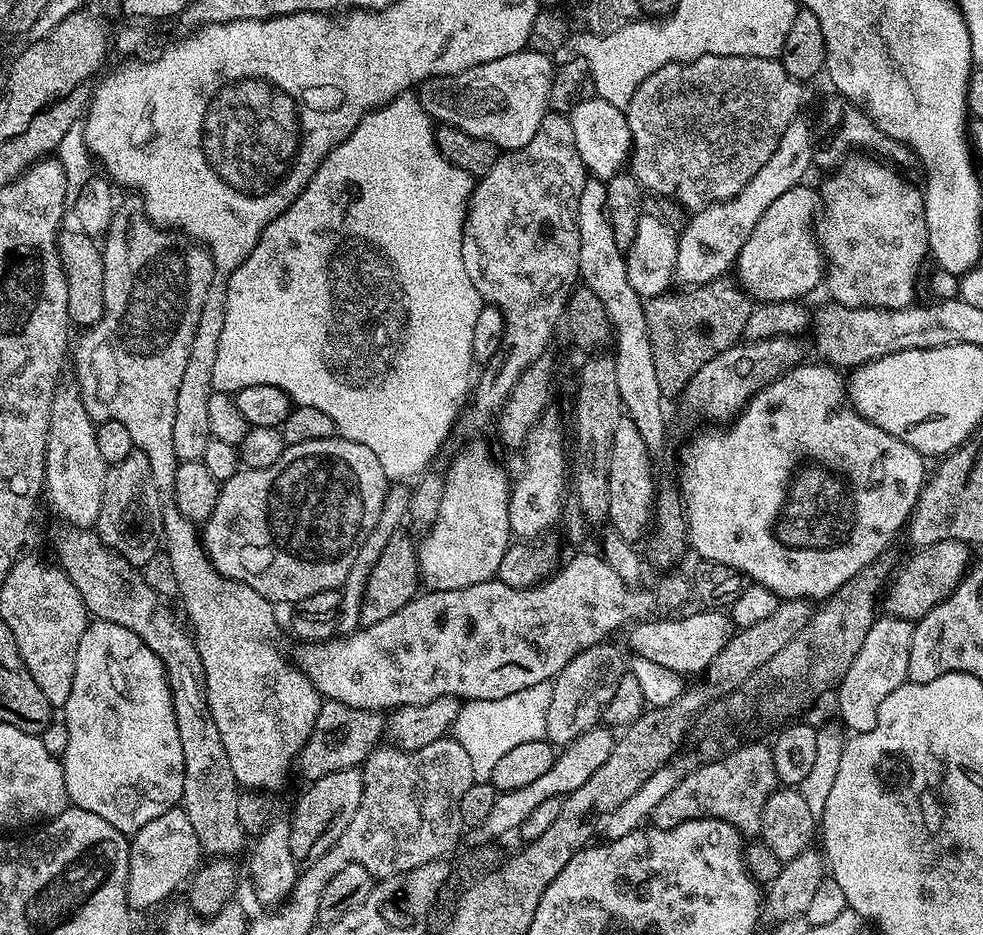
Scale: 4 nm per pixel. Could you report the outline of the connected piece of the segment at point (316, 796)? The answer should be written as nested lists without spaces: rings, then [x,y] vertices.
[[[360,768],[338,770],[334,774],[326,774],[326,778],[318,778],[307,785],[308,789],[300,796],[296,809],[292,812],[292,820],[288,824],[290,830],[290,854],[301,865],[307,866],[312,861],[322,858],[342,838],[342,830],[350,826],[350,818],[358,810],[364,793],[364,774]]]

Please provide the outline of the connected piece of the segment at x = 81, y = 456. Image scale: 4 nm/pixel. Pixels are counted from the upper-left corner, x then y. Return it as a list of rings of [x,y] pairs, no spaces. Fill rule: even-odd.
[[[61,382],[56,385],[56,393],[50,402],[50,426],[46,438],[46,458],[44,459],[44,492],[46,500],[61,517],[63,523],[73,524],[76,528],[91,529],[98,518],[98,510],[102,510],[102,490],[106,490],[106,474],[109,465],[98,451],[96,441],[96,424],[86,414],[86,406],[82,402],[80,387],[74,382]]]

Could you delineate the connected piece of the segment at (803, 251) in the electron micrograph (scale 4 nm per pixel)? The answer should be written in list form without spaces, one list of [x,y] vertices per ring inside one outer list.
[[[801,182],[782,198],[770,202],[766,214],[758,218],[754,234],[746,238],[746,246],[736,256],[734,276],[741,288],[756,302],[800,300],[816,287],[821,287],[826,276],[826,261],[820,243],[814,235],[814,221],[818,216],[818,192]]]

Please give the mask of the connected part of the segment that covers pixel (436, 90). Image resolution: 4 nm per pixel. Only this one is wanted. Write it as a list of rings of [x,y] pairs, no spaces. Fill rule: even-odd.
[[[531,50],[515,52],[506,54],[506,58],[494,58],[494,62],[462,70],[453,76],[432,76],[418,85],[418,99],[426,114],[441,125],[457,128],[474,138],[488,140],[500,150],[521,148],[530,142],[530,138],[534,138],[534,134],[538,134],[544,113],[549,111],[548,95],[553,71],[554,60],[549,53]]]

